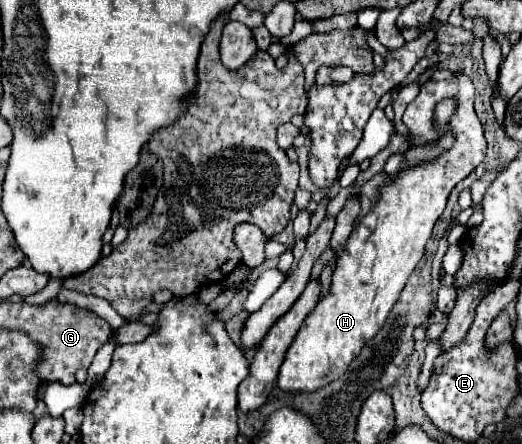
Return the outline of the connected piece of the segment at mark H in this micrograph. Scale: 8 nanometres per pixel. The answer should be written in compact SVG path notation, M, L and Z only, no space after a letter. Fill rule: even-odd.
M456 72L452 80L426 82L420 88L420 94L408 104L402 122L408 128L410 148L436 144L446 132L454 134L454 144L430 162L400 166L396 174L386 176L374 206L358 220L336 260L330 292L310 310L286 352L276 380L282 390L312 392L344 374L366 340L382 328L382 320L390 314L394 300L398 300L398 292L404 288L414 266L422 260L426 242L446 208L450 190L486 156L482 122L474 112L474 84L470 76L462 72ZM446 98L454 98L458 106L446 130L440 132L434 128L434 108Z

